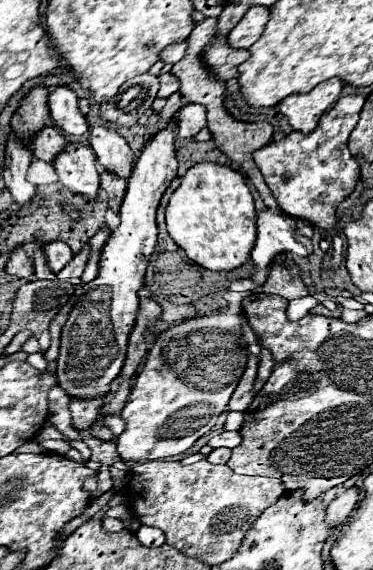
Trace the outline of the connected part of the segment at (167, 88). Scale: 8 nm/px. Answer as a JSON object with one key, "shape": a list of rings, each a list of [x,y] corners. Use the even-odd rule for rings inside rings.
{"shape":[[[164,73],[158,77],[160,79],[160,89],[158,89],[158,97],[170,97],[178,91],[178,79],[172,73]]]}

